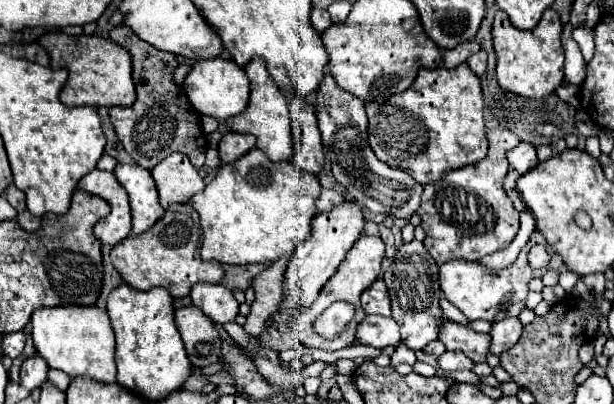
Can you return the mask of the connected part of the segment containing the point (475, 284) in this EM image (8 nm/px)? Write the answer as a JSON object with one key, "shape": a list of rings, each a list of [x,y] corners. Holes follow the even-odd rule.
{"shape":[[[535,229],[527,241],[527,245],[521,249],[517,261],[501,271],[495,273],[486,273],[483,271],[472,271],[467,267],[467,262],[463,259],[453,259],[447,261],[441,271],[439,271],[439,281],[441,281],[441,289],[445,293],[445,299],[449,299],[467,319],[485,319],[485,321],[499,321],[505,317],[519,317],[521,309],[525,309],[525,299],[529,293],[529,281],[533,277],[543,277],[543,271],[537,271],[529,265],[527,255],[529,249],[533,245],[543,245],[545,249],[549,249],[547,239],[539,233],[539,229]],[[485,283],[485,285],[483,285]]]}

